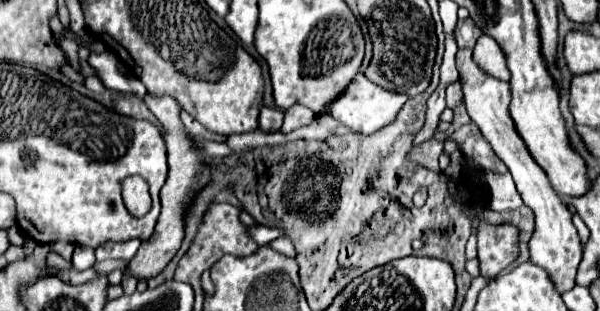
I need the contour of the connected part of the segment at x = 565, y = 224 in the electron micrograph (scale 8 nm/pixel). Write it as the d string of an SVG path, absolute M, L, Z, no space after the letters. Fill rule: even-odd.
M471 49L457 51L457 71L465 73L465 75L461 75L461 86L469 117L481 129L483 137L491 143L495 155L509 167L509 173L513 175L513 181L517 185L517 191L519 191L523 203L527 207L531 207L535 213L535 231L529 241L531 261L549 271L559 293L573 289L577 265L581 261L581 241L579 241L577 229L571 223L571 211L553 191L545 171L531 157L525 141L521 139L521 135L515 129L515 123L509 115L509 101L511 101L509 85L505 85L505 81L493 81L493 77L489 77L487 73L479 73L477 65L473 65Z

